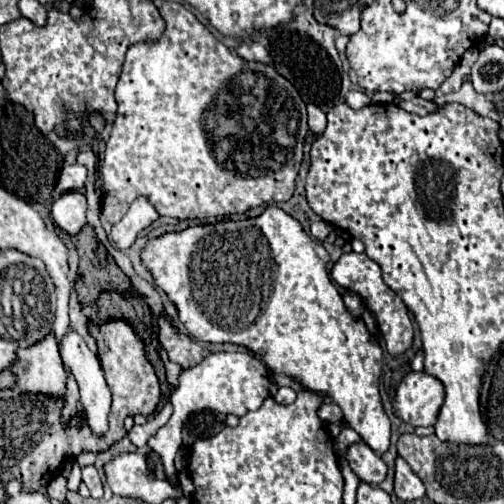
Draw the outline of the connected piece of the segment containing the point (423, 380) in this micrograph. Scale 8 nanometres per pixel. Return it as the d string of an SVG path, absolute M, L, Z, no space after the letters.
M409 371L397 389L393 409L401 421L413 427L431 427L437 421L443 397L443 385L435 377L429 377L423 371Z

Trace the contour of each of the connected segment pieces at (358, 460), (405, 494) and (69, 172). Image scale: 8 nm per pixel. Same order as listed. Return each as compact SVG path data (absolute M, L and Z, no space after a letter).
M357 443L347 451L351 469L359 475L361 481L369 485L381 485L387 475L387 467L377 453L373 453L365 443Z
M397 457L397 465L395 465L395 495L403 503L417 501L417 499L421 499L425 495L425 485L409 469L409 465L405 465L405 461L401 457Z
M65 165L61 169L61 175L59 175L59 181L57 181L57 187L53 191L53 197L57 195L63 195L67 191L77 191L77 189L83 189L85 185L85 179L87 179L87 169L85 165Z

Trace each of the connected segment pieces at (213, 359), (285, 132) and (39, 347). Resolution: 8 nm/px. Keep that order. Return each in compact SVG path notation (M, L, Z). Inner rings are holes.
M211 353L199 365L185 369L179 377L179 389L175 389L171 395L171 403L173 403L171 419L147 441L147 445L155 453L159 453L167 481L173 487L180 486L173 461L183 446L182 430L192 412L211 409L223 415L235 413L241 417L247 411L255 411L261 407L261 403L270 395L269 386L270 376L266 366L249 353Z
M165 1L159 9L163 21L165 21L165 31L157 41L141 41L129 47L125 63L123 63L123 73L119 77L117 83L117 115L113 121L113 129L111 129L111 137L107 141L107 149L105 149L105 159L103 165L99 169L101 179L103 179L103 215L107 217L109 223L117 223L129 209L129 205L133 203L135 197L145 195L149 197L149 201L153 201L155 209L165 215L165 217L175 217L175 219L199 219L199 221L207 221L207 219L225 219L225 217L235 217L235 215L243 215L253 207L259 205L271 205L271 203L281 203L281 201L289 201L295 193L295 177L299 173L299 165L303 161L303 143L305 143L305 135L307 135L307 109L305 103L301 101L297 89L293 89L293 85L281 77L271 65L265 63L249 63L241 57L237 57L229 47L225 47L219 39L215 39L211 35L211 31L201 25L197 21L197 17L181 3L177 1ZM217 157L225 157L225 161L219 161Z
M47 333L45 339L31 347L17 349L17 359L11 371L17 375L17 387L23 393L65 395L67 371L59 357L57 339L53 333Z

